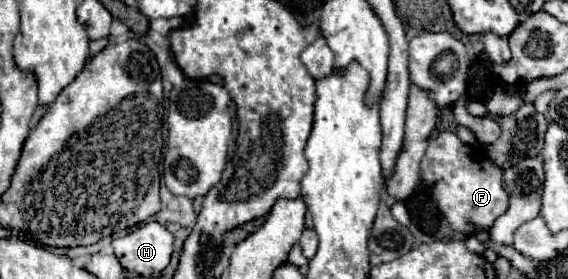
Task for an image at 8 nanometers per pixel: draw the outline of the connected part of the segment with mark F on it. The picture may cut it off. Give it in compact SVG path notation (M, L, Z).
M439 131L429 137L429 147L421 161L421 183L427 187L431 199L453 231L463 235L489 231L509 207L509 193L503 187L503 171L481 149L473 149L467 143L463 149L463 141L455 131Z

